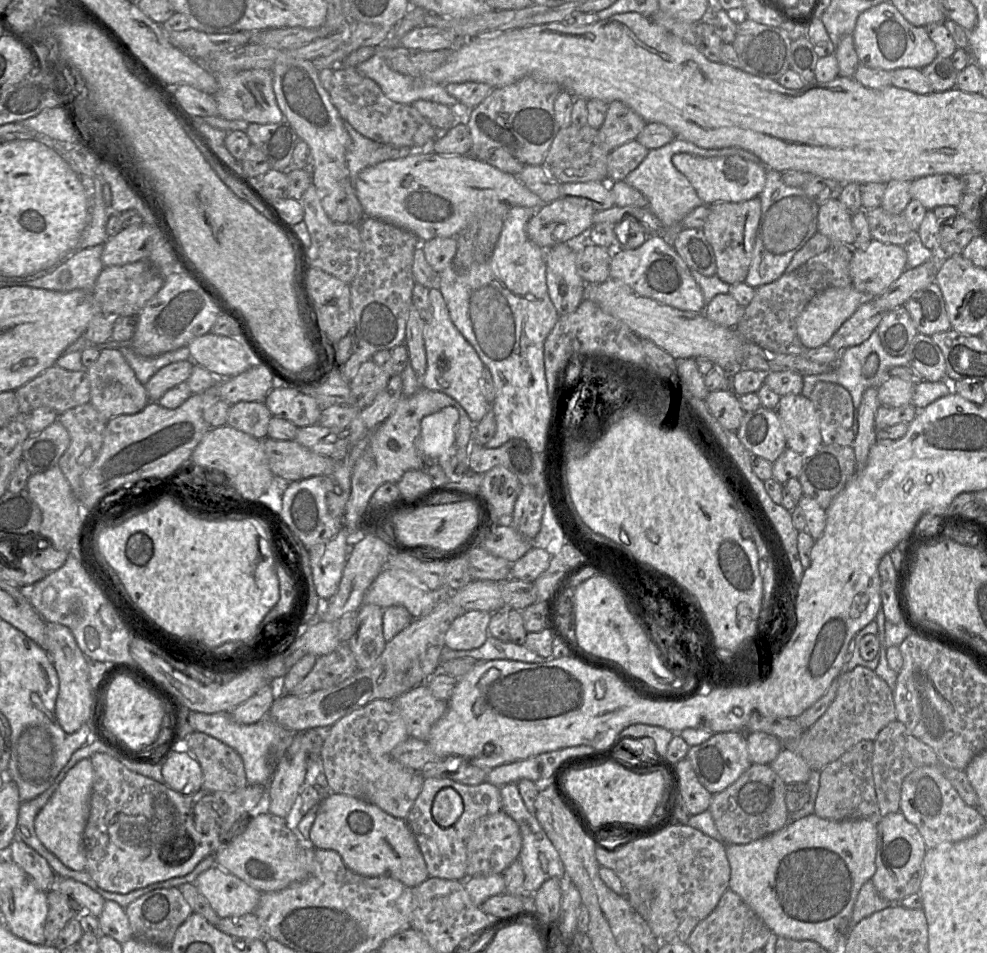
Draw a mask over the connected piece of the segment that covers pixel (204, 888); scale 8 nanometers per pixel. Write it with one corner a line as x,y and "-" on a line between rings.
219,866
201,873
193,884
219,918
253,913
261,896
259,891

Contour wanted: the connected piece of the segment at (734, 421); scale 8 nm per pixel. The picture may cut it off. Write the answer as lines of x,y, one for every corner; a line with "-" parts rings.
732,390
710,392
705,399
709,412
726,429
736,432
745,414

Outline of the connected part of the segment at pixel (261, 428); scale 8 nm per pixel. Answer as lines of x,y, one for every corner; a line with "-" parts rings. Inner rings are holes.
243,401
231,405
227,425
256,439
264,439
268,437
271,418
272,414
263,401

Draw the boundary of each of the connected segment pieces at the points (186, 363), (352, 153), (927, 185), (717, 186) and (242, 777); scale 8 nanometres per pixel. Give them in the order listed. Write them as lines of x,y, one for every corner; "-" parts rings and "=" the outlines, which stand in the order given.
184,360
158,370
145,384
150,402
157,402
169,389
187,381
194,365
192,360
=
343,120
343,126
351,139
350,146
346,152
346,164
349,170
349,180
352,185
358,174
369,166
386,160
398,159
410,153
434,152
432,145
424,146
422,149
418,149
418,151
410,148
396,148
363,136
345,120
=
934,174
913,180
909,193
911,199
918,200
926,209
938,206
957,208
963,196
959,177
952,174
=
679,153
673,157
675,167
686,176
705,205
719,202
744,202
759,197
767,179
767,169
738,155
703,157
=
193,731
182,739
180,745
200,763
203,789
235,792
248,785
241,756
227,744
208,734

